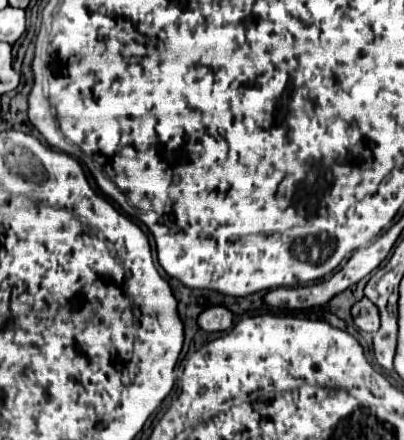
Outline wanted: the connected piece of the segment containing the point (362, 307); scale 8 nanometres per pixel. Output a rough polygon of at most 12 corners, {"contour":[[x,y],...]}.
{"contour":[[361,298],[353,306],[353,322],[365,332],[379,330],[379,310]]}

